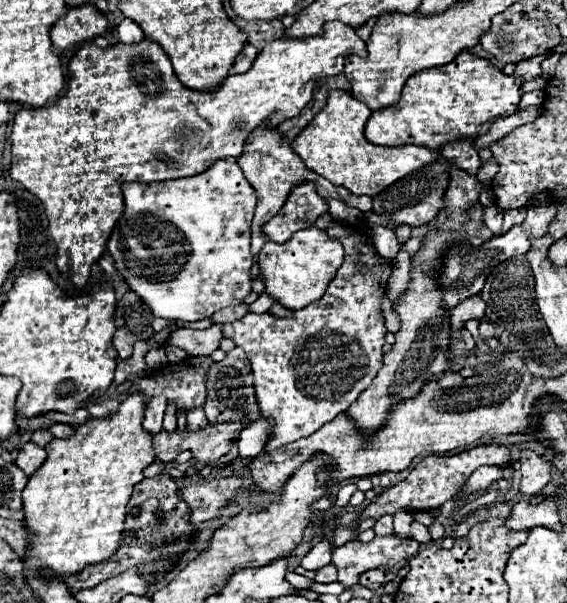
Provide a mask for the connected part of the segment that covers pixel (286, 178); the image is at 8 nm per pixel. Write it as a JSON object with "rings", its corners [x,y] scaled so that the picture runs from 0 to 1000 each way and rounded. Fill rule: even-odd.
{"rings":[[[457,211],[453,217],[443,221],[443,231],[436,234],[436,244],[429,247],[429,257],[418,260],[418,274],[429,280],[432,294],[443,300],[443,307],[450,310],[453,323],[457,323],[457,337],[453,337],[453,350],[450,350],[450,363],[446,363],[446,380],[443,380],[443,416],[457,420],[464,403],[471,400],[467,390],[460,386],[460,376],[489,357],[489,350],[499,343],[499,337],[506,333],[510,320],[517,317],[517,310],[552,300],[559,303],[559,317],[566,327],[591,327],[598,333],[605,333],[616,343],[626,343],[640,353],[654,350],[658,343],[658,330],[654,327],[626,327],[619,317],[591,310],[587,303],[573,300],[566,290],[545,284],[538,277],[538,270],[513,250],[513,237],[499,237],[499,231],[492,231],[492,217],[485,211]]]}

